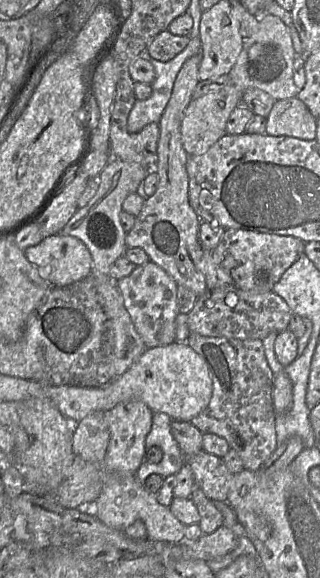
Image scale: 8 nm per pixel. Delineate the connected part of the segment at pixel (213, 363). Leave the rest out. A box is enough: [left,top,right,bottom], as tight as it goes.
[187,333,279,471]

